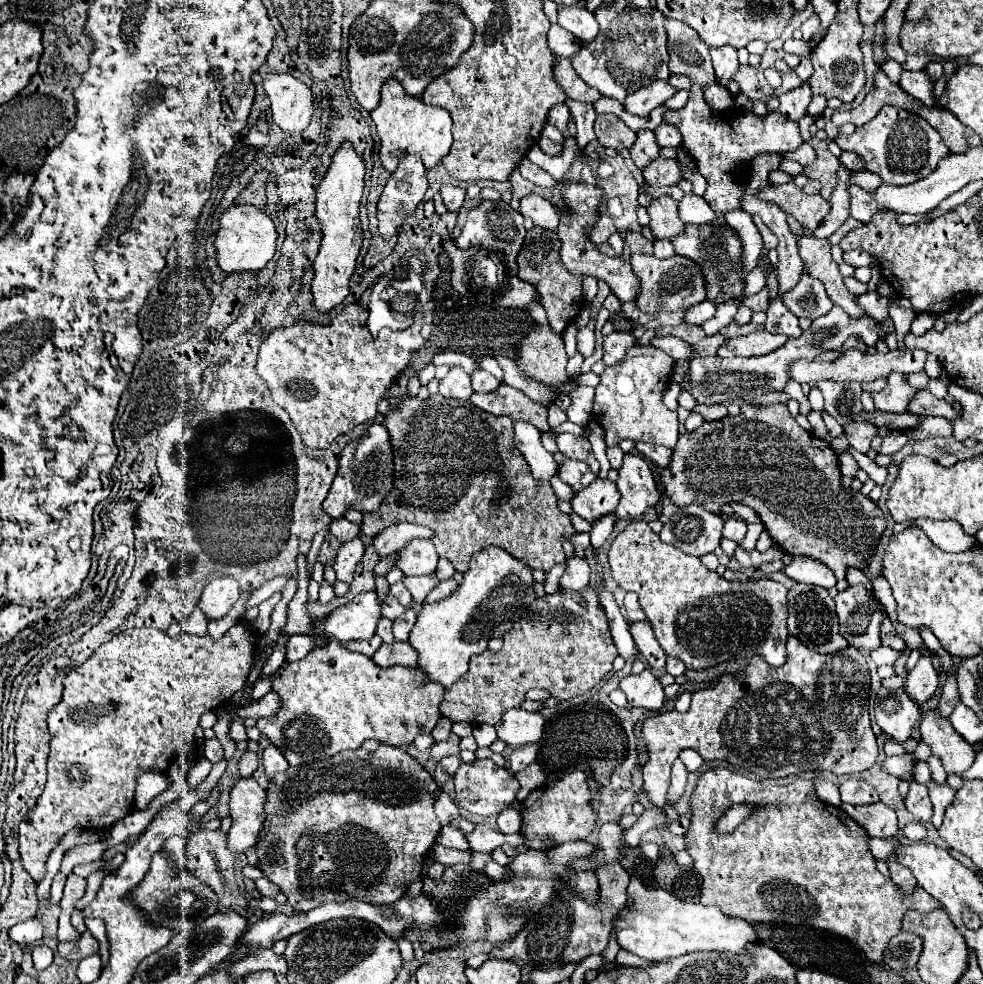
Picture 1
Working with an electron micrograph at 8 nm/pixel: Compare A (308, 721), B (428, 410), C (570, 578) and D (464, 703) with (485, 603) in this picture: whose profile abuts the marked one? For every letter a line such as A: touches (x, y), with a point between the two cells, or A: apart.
A: touches (431, 679)
B: touches (503, 549)
C: apart
D: touches (467, 670)

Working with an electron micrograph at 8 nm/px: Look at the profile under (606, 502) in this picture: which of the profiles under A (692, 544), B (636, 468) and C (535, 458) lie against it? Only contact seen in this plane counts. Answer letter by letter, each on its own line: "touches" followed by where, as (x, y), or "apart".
A: apart
B: touches (619, 493)
C: apart

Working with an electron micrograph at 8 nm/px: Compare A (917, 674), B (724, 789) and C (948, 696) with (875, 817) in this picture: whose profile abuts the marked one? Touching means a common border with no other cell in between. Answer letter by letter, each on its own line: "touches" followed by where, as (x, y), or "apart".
A: apart
B: touches (855, 821)
C: apart

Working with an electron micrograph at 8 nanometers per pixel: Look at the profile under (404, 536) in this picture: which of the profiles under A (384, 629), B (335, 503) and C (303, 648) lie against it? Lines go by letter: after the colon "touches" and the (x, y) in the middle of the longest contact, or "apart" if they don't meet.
A: apart
B: apart
C: apart

